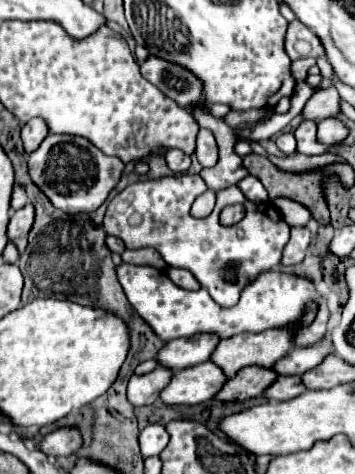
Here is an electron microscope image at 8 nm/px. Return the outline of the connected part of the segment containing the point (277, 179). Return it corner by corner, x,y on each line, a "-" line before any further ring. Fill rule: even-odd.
257,153
245,155
243,165
247,167
249,175
257,177
263,183
269,193
269,201
277,197
293,199
305,205
319,225
329,225
329,211
319,187
319,175
315,179
315,173
283,171
275,167
267,157

